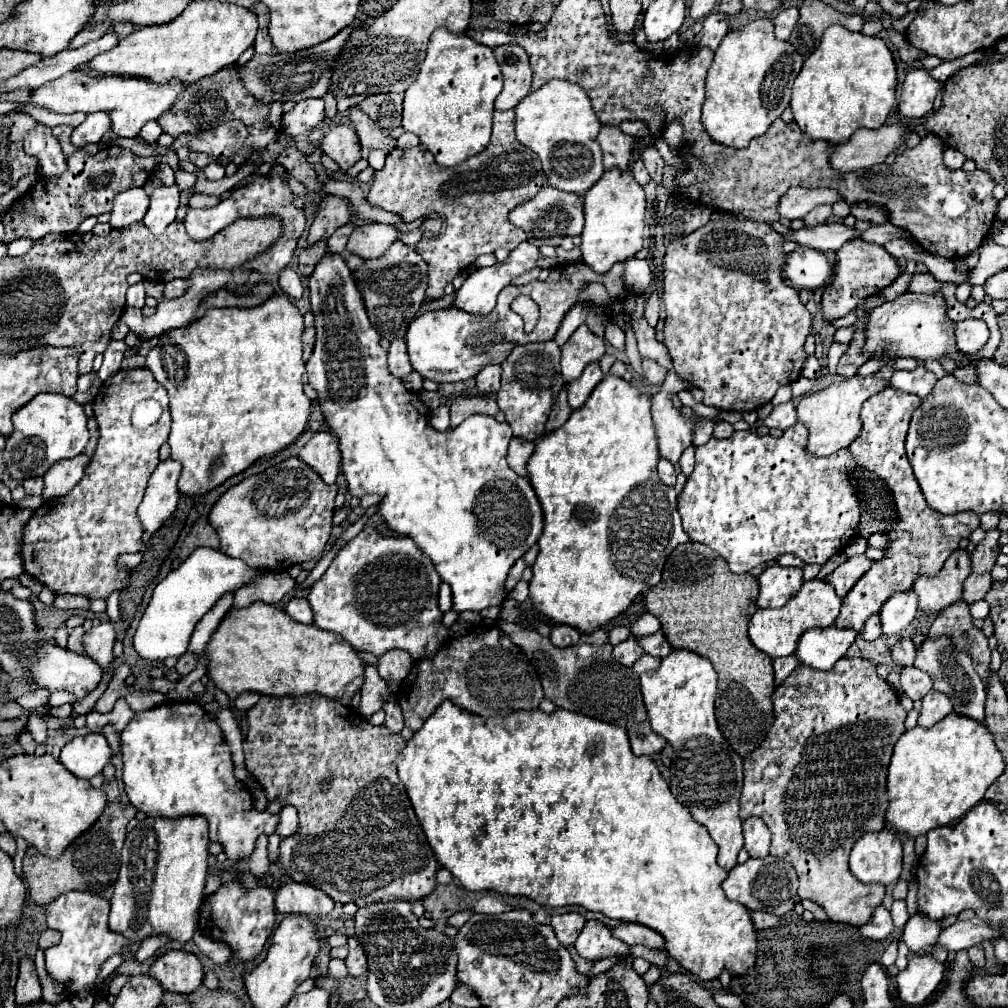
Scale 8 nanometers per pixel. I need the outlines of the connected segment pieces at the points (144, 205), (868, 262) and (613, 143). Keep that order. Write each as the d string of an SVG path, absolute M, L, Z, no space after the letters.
M128 188L114 198L114 208L110 212L112 228L126 228L128 224L140 222L148 210L148 196L142 188Z
M850 240L836 252L836 268L832 282L824 288L822 294L822 314L824 322L834 322L838 318L844 318L850 310L854 310L860 302L864 302L868 296L876 294L878 290L886 288L900 276L898 262L878 244L870 244L864 240Z
M604 124L598 134L598 144L604 154L604 166L606 170L612 166L618 166L620 170L630 166L630 154L632 154L632 136L626 136L620 132L618 126Z

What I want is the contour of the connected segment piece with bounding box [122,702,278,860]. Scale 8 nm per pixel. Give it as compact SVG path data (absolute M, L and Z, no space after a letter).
M166 702L146 712L138 712L122 730L124 754L124 790L128 800L146 816L178 818L184 814L202 814L210 824L210 840L220 842L230 860L240 860L252 854L260 834L272 834L276 814L256 812L248 790L232 774L230 748L224 742L220 726L206 714L198 702Z

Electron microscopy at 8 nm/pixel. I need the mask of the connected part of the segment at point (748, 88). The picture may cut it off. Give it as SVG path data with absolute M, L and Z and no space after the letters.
M768 18L752 20L738 30L730 30L716 48L706 76L702 124L712 134L712 140L732 148L746 148L752 138L762 136L790 104L792 82L802 62L802 56L792 44L774 36L774 22Z

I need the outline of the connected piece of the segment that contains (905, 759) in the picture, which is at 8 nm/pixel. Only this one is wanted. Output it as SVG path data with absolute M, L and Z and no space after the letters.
M954 712L932 728L906 730L894 746L888 766L886 822L900 834L918 838L932 828L950 824L974 808L988 786L1004 772L1004 760L992 734Z

